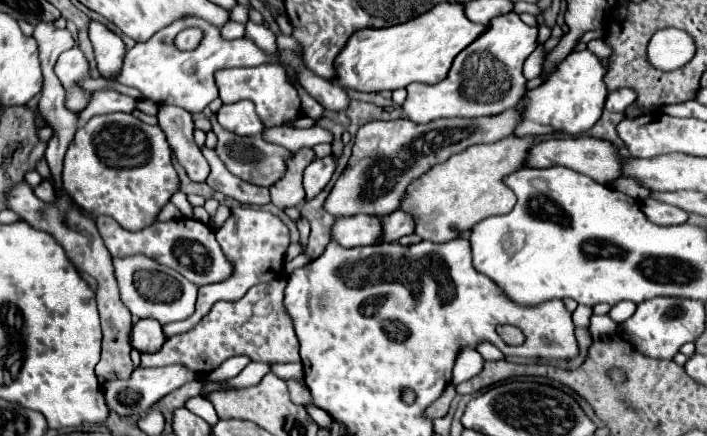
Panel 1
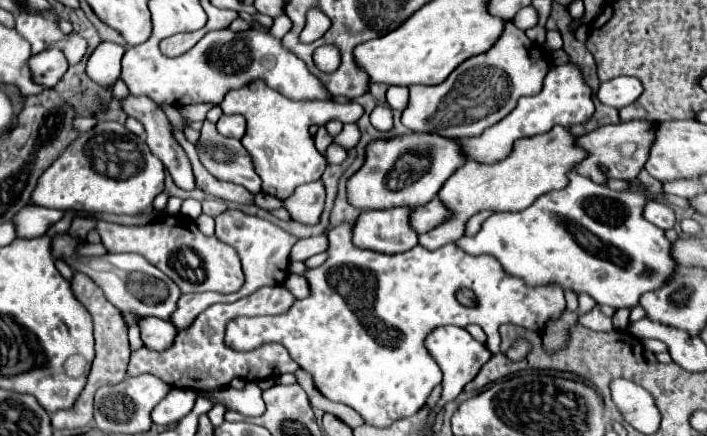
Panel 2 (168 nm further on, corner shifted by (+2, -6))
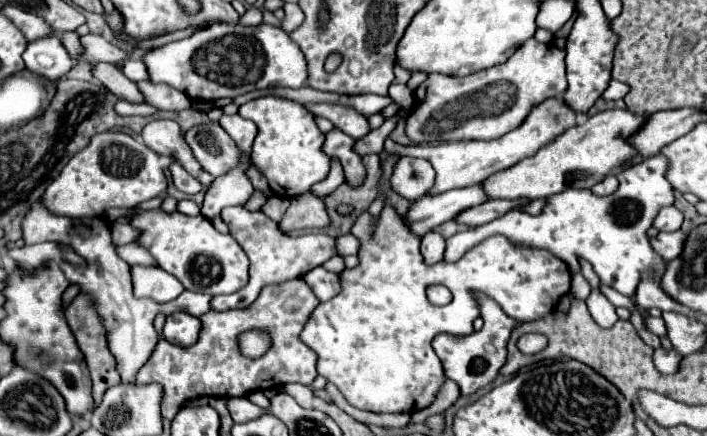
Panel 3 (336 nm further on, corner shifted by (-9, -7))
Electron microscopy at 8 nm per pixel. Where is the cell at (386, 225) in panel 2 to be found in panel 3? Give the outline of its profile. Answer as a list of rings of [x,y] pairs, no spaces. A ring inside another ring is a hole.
[[[483,183],[463,187],[463,189],[451,189],[437,197],[421,197],[419,201],[413,203],[413,207],[405,215],[405,219],[407,219],[407,223],[411,223],[411,231],[415,231],[415,235],[423,237],[433,227],[437,227],[449,219],[455,219],[461,211],[481,205],[487,199],[489,197],[483,191]]]

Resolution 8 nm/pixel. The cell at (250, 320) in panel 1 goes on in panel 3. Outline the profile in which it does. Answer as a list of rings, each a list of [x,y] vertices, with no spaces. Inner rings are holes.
[[[291,279],[279,285],[267,285],[263,287],[259,299],[255,299],[255,303],[247,309],[231,309],[231,311],[209,311],[205,315],[201,315],[201,333],[199,333],[199,341],[191,347],[179,347],[173,345],[165,339],[159,341],[159,347],[155,347],[151,359],[147,361],[147,365],[143,367],[143,371],[139,371],[137,375],[137,383],[145,385],[145,383],[159,383],[163,387],[163,407],[161,407],[161,415],[165,419],[173,419],[175,413],[193,399],[199,397],[245,397],[251,391],[265,391],[265,389],[275,389],[281,387],[285,383],[301,383],[301,385],[311,385],[313,379],[317,377],[317,355],[313,349],[309,349],[303,341],[301,341],[301,331],[309,319],[309,315],[313,313],[313,309],[319,305],[319,299],[315,297],[313,289],[305,283],[305,279]],[[245,331],[265,331],[267,335],[273,335],[273,345],[267,349],[267,353],[263,353],[257,359],[245,357],[239,349],[239,335]]]

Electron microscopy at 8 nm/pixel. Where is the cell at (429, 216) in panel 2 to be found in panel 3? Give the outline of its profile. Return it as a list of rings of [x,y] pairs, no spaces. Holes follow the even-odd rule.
[[[491,199],[491,201],[485,201],[483,205],[479,207],[471,207],[467,211],[463,211],[461,215],[457,215],[455,219],[459,223],[465,223],[465,225],[471,225],[471,227],[479,227],[479,225],[485,225],[497,217],[503,217],[505,213],[517,209],[519,205],[527,205],[527,201],[509,201],[509,199]]]

